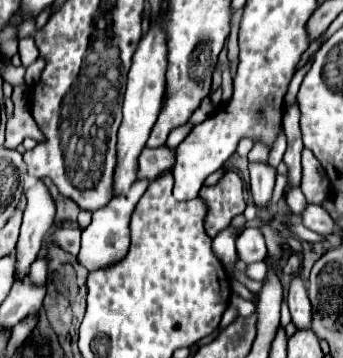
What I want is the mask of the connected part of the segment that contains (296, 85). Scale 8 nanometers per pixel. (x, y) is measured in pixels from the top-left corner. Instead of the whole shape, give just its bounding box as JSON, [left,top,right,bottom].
[285,59,313,107]

